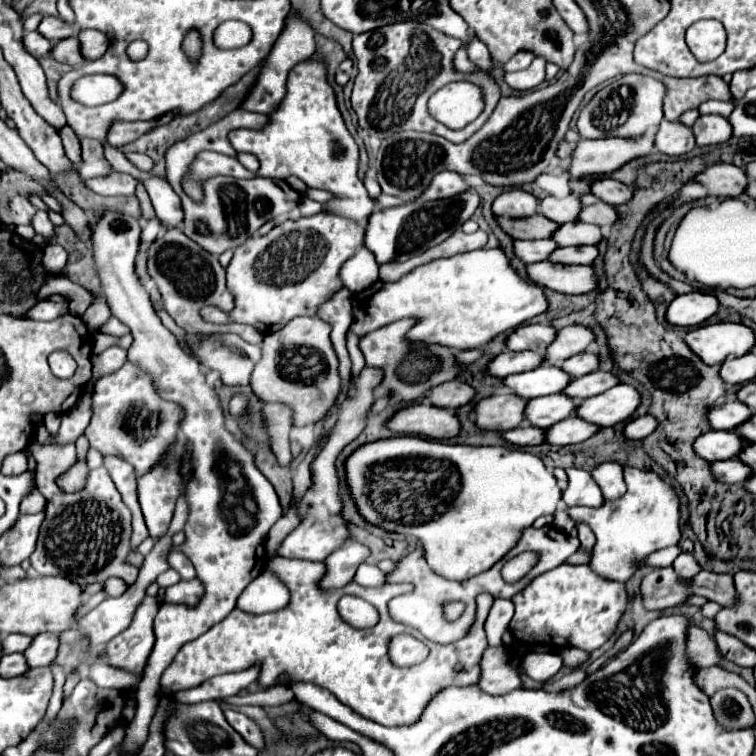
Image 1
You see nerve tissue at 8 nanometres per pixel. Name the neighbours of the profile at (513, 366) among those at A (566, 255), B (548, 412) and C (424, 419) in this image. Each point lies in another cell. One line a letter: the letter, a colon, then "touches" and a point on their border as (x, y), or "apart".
A: apart
B: apart
C: apart

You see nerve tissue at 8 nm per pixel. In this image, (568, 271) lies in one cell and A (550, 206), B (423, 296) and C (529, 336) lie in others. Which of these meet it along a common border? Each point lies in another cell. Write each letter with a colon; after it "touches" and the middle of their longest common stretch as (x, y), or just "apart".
A: apart
B: touches (535, 283)
C: apart

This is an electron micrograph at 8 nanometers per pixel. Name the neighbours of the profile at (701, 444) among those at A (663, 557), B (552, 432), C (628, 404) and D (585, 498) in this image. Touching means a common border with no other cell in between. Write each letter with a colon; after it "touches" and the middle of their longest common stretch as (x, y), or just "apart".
A: apart
B: apart
C: apart
D: apart

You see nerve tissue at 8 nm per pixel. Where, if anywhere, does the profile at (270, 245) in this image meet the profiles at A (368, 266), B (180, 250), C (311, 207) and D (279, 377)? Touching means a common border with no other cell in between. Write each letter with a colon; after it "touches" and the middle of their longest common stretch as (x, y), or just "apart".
A: touches (344, 262)
B: touches (229, 289)
C: touches (311, 215)
D: touches (288, 322)

